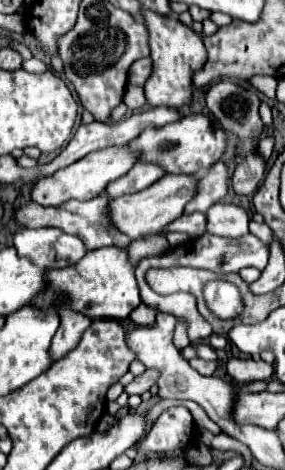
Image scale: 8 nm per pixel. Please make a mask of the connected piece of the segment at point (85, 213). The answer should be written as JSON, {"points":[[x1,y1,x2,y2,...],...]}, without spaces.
{"points":[[100,194,100,196,96,196,94,200,88,200,88,202,68,200,60,206,56,206,56,208,54,206,44,208,44,206,38,206,36,202,30,202,16,212,16,220,18,220,18,224,28,226,28,228,36,228,36,226,60,228,66,234,78,236,88,250,96,250,96,248,102,248,102,246,128,246,128,236,118,232,118,228,112,226,110,202,112,202,112,198,108,198,106,194]]}

